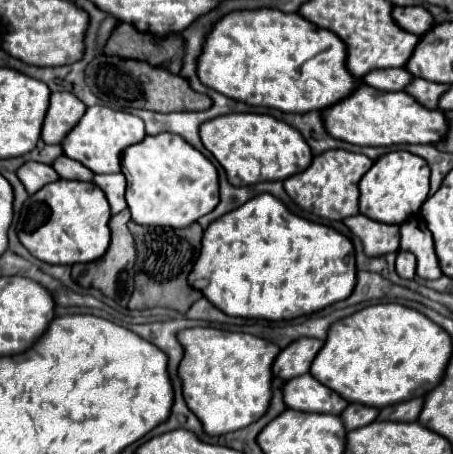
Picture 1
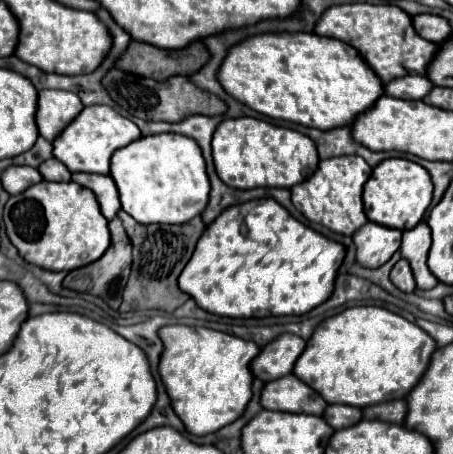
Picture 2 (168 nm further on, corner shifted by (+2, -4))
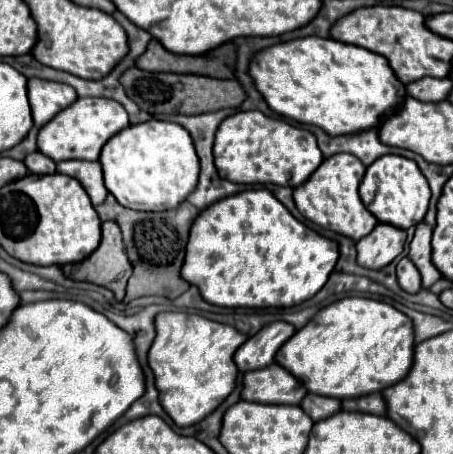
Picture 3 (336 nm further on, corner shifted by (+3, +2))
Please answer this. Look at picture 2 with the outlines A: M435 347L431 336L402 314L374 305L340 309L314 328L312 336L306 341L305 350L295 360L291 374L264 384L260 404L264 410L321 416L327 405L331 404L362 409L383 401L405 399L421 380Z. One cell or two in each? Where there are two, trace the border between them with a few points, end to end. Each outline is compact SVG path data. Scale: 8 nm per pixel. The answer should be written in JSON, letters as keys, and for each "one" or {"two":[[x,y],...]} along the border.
{"A":{"two":[[292,374],[312,388],[327,404]]}}

